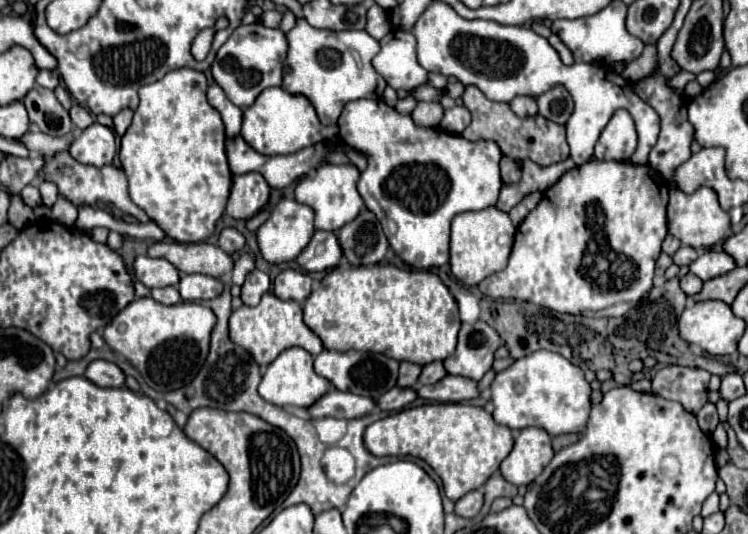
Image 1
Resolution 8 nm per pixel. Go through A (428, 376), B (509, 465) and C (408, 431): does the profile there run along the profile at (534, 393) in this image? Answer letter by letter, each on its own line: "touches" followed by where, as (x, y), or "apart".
A: apart
B: touches (537, 426)
C: touches (501, 423)

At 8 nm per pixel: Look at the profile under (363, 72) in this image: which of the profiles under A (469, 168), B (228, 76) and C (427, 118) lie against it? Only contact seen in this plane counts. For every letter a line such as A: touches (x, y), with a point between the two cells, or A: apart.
A: touches (356, 100)
B: touches (284, 59)
C: apart

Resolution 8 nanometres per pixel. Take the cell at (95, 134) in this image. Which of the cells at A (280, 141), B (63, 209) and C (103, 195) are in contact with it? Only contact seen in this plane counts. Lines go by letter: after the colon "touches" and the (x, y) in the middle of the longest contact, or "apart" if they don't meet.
A: apart
B: apart
C: touches (86, 163)

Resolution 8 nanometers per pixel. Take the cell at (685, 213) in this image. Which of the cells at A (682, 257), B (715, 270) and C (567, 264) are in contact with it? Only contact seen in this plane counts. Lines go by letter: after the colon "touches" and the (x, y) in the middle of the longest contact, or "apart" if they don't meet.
A: touches (692, 246)
B: touches (710, 248)
C: touches (666, 208)

